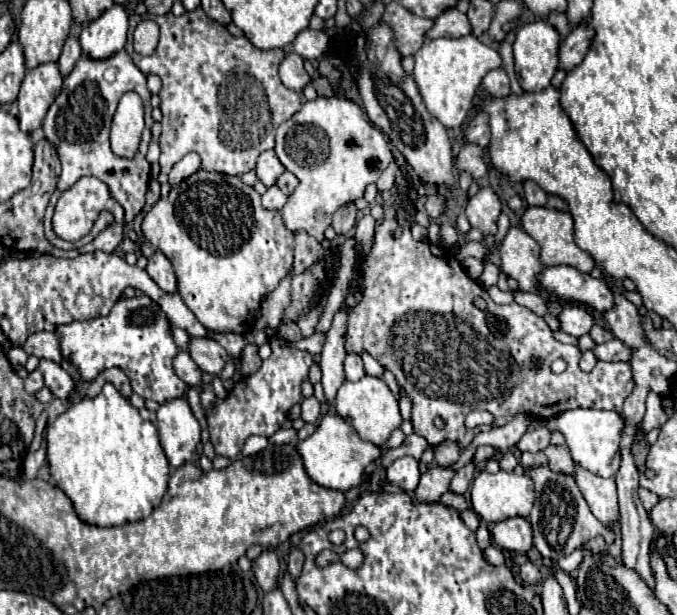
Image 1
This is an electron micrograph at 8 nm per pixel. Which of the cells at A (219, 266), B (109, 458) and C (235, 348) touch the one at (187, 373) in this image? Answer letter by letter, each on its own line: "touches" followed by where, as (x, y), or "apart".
A: apart
B: apart
C: apart

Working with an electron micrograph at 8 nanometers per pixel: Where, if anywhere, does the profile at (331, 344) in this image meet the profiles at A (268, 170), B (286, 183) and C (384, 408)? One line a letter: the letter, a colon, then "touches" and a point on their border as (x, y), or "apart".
A: apart
B: apart
C: touches (336, 394)

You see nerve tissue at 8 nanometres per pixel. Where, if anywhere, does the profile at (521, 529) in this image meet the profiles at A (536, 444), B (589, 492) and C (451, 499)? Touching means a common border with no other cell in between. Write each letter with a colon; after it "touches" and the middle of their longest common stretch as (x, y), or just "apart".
A: apart
B: apart
C: apart

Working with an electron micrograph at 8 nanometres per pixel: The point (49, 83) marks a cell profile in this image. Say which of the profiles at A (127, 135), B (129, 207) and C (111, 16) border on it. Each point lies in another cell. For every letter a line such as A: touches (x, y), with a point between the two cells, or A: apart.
A: apart
B: touches (53, 101)
C: apart

